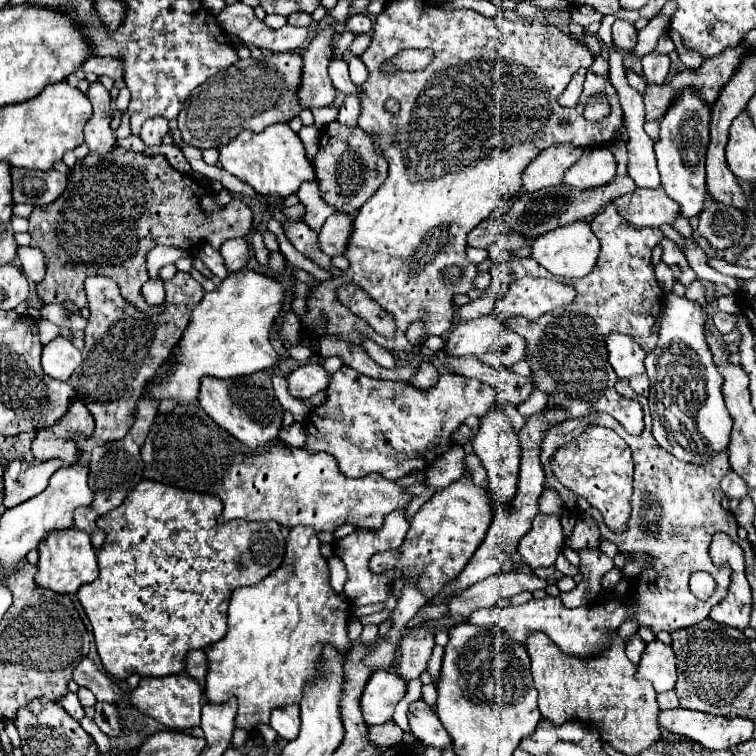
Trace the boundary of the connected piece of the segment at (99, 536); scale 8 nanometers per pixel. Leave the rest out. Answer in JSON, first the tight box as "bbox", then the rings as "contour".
{"bbox":[74,508,104,552],"contour":[[[82,508],[82,510],[76,510],[76,512],[74,512],[74,528],[86,532],[86,534],[90,536],[90,540],[92,540],[92,546],[94,546],[96,552],[98,552],[98,548],[100,548],[102,542],[104,542],[104,534],[102,534],[102,530],[96,526],[96,518],[98,518],[98,514],[94,514],[90,508]]]}

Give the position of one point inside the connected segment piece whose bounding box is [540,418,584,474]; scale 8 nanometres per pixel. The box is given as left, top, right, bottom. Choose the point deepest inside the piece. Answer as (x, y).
(557, 435)

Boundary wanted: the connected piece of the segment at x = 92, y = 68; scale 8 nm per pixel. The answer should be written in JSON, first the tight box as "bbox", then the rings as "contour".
{"bbox":[82,56,122,82],"contour":[[[88,56],[82,66],[84,72],[94,72],[96,76],[110,76],[114,82],[122,80],[122,62],[118,62],[116,58],[104,58],[104,56]]]}

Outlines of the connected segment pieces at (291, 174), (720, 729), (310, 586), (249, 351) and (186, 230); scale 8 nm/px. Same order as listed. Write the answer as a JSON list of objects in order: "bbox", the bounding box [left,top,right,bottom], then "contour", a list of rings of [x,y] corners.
[{"bbox":[220,124,318,198],"contour":[[[288,124],[268,126],[260,134],[250,134],[250,130],[238,134],[234,142],[220,148],[220,162],[226,172],[250,184],[258,194],[274,194],[284,198],[296,194],[302,182],[318,180],[316,170],[308,160],[298,134],[294,134]]]},{"bbox":[658,708,752,750],"contour":[[[686,708],[662,710],[658,726],[672,734],[682,734],[708,750],[726,750],[752,736],[752,722],[746,718],[722,718]]]},{"bbox":[204,528,352,732],"contour":[[[292,528],[286,540],[286,556],[278,570],[268,574],[254,586],[242,586],[234,590],[228,608],[228,632],[222,640],[208,646],[206,662],[208,674],[204,682],[206,702],[224,704],[232,696],[238,700],[236,728],[254,732],[260,724],[270,722],[270,712],[288,702],[300,702],[302,686],[314,678],[314,666],[318,662],[320,648],[334,644],[338,648],[350,648],[352,642],[346,634],[346,620],[350,616],[350,600],[346,594],[336,594],[330,586],[330,570],[320,554],[320,540],[314,530]]]},{"bbox":[144,270,282,406],"contour":[[[252,270],[232,272],[214,292],[206,292],[202,302],[194,306],[182,338],[172,348],[170,360],[166,360],[168,370],[160,378],[146,382],[144,396],[156,402],[174,400],[178,406],[190,404],[198,402],[200,378],[204,376],[226,380],[272,368],[278,354],[268,336],[282,302],[282,284]]]},{"bbox":[28,148,252,316],"contour":[[[118,148],[118,150],[114,150],[114,154],[106,154],[106,158],[102,158],[102,156],[90,152],[90,154],[88,154],[80,164],[76,164],[76,168],[72,170],[72,174],[70,174],[70,186],[68,186],[68,190],[64,190],[62,198],[58,198],[58,202],[54,202],[54,204],[50,204],[50,206],[36,206],[34,212],[30,214],[28,222],[30,222],[30,230],[28,230],[28,232],[30,232],[30,236],[32,236],[30,246],[40,248],[40,250],[44,252],[44,256],[46,256],[46,276],[44,276],[44,280],[38,284],[38,296],[42,298],[44,304],[72,300],[72,302],[78,304],[78,308],[84,308],[84,306],[86,306],[84,280],[86,280],[88,276],[108,276],[108,278],[112,278],[112,280],[120,286],[122,296],[124,296],[128,302],[134,302],[134,304],[138,306],[138,310],[143,312],[146,316],[157,316],[162,313],[162,308],[160,308],[162,305],[148,305],[142,300],[142,294],[140,294],[142,284],[148,280],[148,272],[146,272],[146,254],[148,254],[148,250],[152,250],[152,248],[158,246],[158,244],[176,246],[176,248],[180,248],[180,250],[192,250],[192,248],[198,246],[198,244],[210,244],[212,248],[220,250],[220,246],[222,246],[228,238],[238,238],[238,236],[246,236],[246,234],[248,234],[248,230],[250,230],[250,226],[252,226],[252,210],[248,208],[248,204],[244,202],[242,196],[236,196],[230,204],[226,204],[226,206],[222,208],[220,204],[216,204],[214,194],[212,194],[202,182],[198,182],[196,178],[184,176],[184,174],[180,174],[178,170],[174,170],[174,168],[166,162],[166,158],[160,156],[160,154],[148,158],[148,156],[140,154],[140,152],[132,152],[132,150]]]}]

